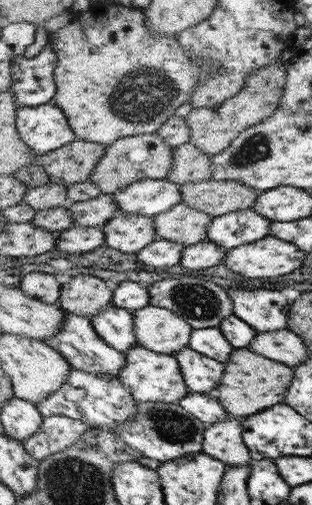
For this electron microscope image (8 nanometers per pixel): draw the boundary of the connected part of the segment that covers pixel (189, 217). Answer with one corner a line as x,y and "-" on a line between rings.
181,203
171,211
154,217
155,233
158,239
187,247
207,240
207,230
212,219
208,214

